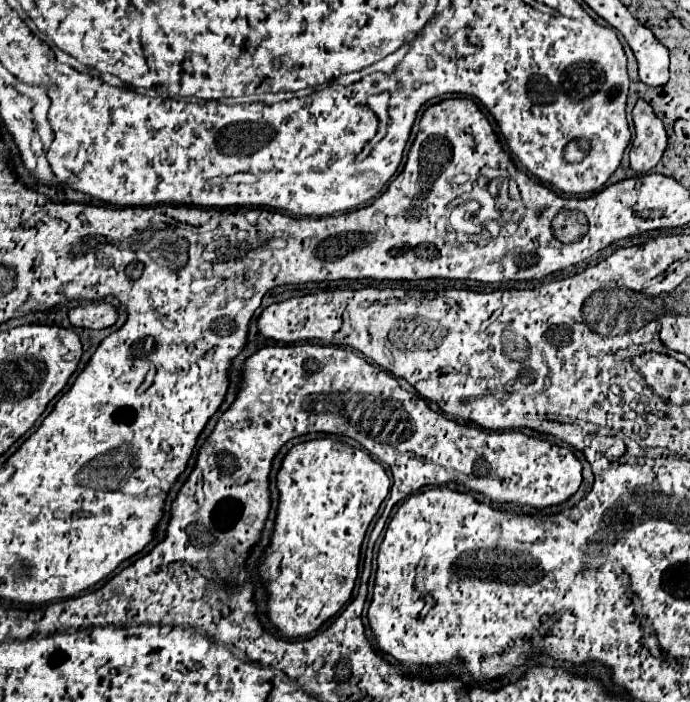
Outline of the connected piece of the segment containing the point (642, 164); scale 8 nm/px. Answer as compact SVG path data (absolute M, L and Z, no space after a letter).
M642 99L636 103L632 117L636 125L636 137L630 149L630 167L636 173L648 173L660 161L666 149L666 129L654 115L652 107Z

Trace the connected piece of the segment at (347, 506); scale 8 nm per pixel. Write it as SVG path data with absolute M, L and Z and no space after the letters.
M324 437L294 445L282 461L276 483L280 491L278 515L272 543L260 565L260 575L266 579L270 591L270 621L284 637L296 639L318 631L350 599L358 575L360 547L368 525L390 491L390 479L384 467L372 461L366 451Z

